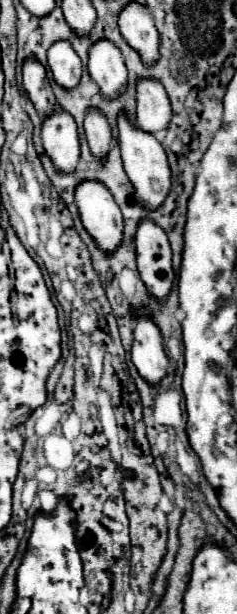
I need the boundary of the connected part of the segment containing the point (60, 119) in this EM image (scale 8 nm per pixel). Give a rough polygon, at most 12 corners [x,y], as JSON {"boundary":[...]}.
{"boundary":[[57,111],[43,121],[45,155],[59,173],[79,163],[73,117]]}

